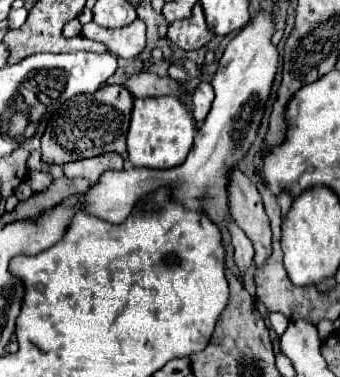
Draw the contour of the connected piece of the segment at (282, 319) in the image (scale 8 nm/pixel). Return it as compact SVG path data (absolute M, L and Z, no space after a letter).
M270 313L270 325L274 327L274 331L278 333L278 335L282 335L284 333L284 329L288 327L288 319L286 319L286 315L282 315L282 313Z

